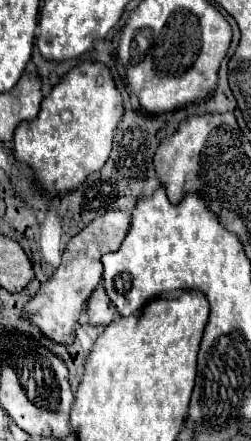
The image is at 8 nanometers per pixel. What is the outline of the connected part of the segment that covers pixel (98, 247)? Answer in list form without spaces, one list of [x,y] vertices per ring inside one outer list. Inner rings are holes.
[[[107,211],[95,221],[91,221],[83,231],[79,231],[65,247],[63,261],[55,269],[55,273],[39,287],[35,297],[25,305],[21,317],[31,321],[43,337],[53,339],[55,343],[73,343],[75,339],[75,325],[81,317],[81,305],[91,297],[95,287],[101,281],[103,263],[101,255],[115,251],[127,235],[129,229],[129,213],[125,211]]]

